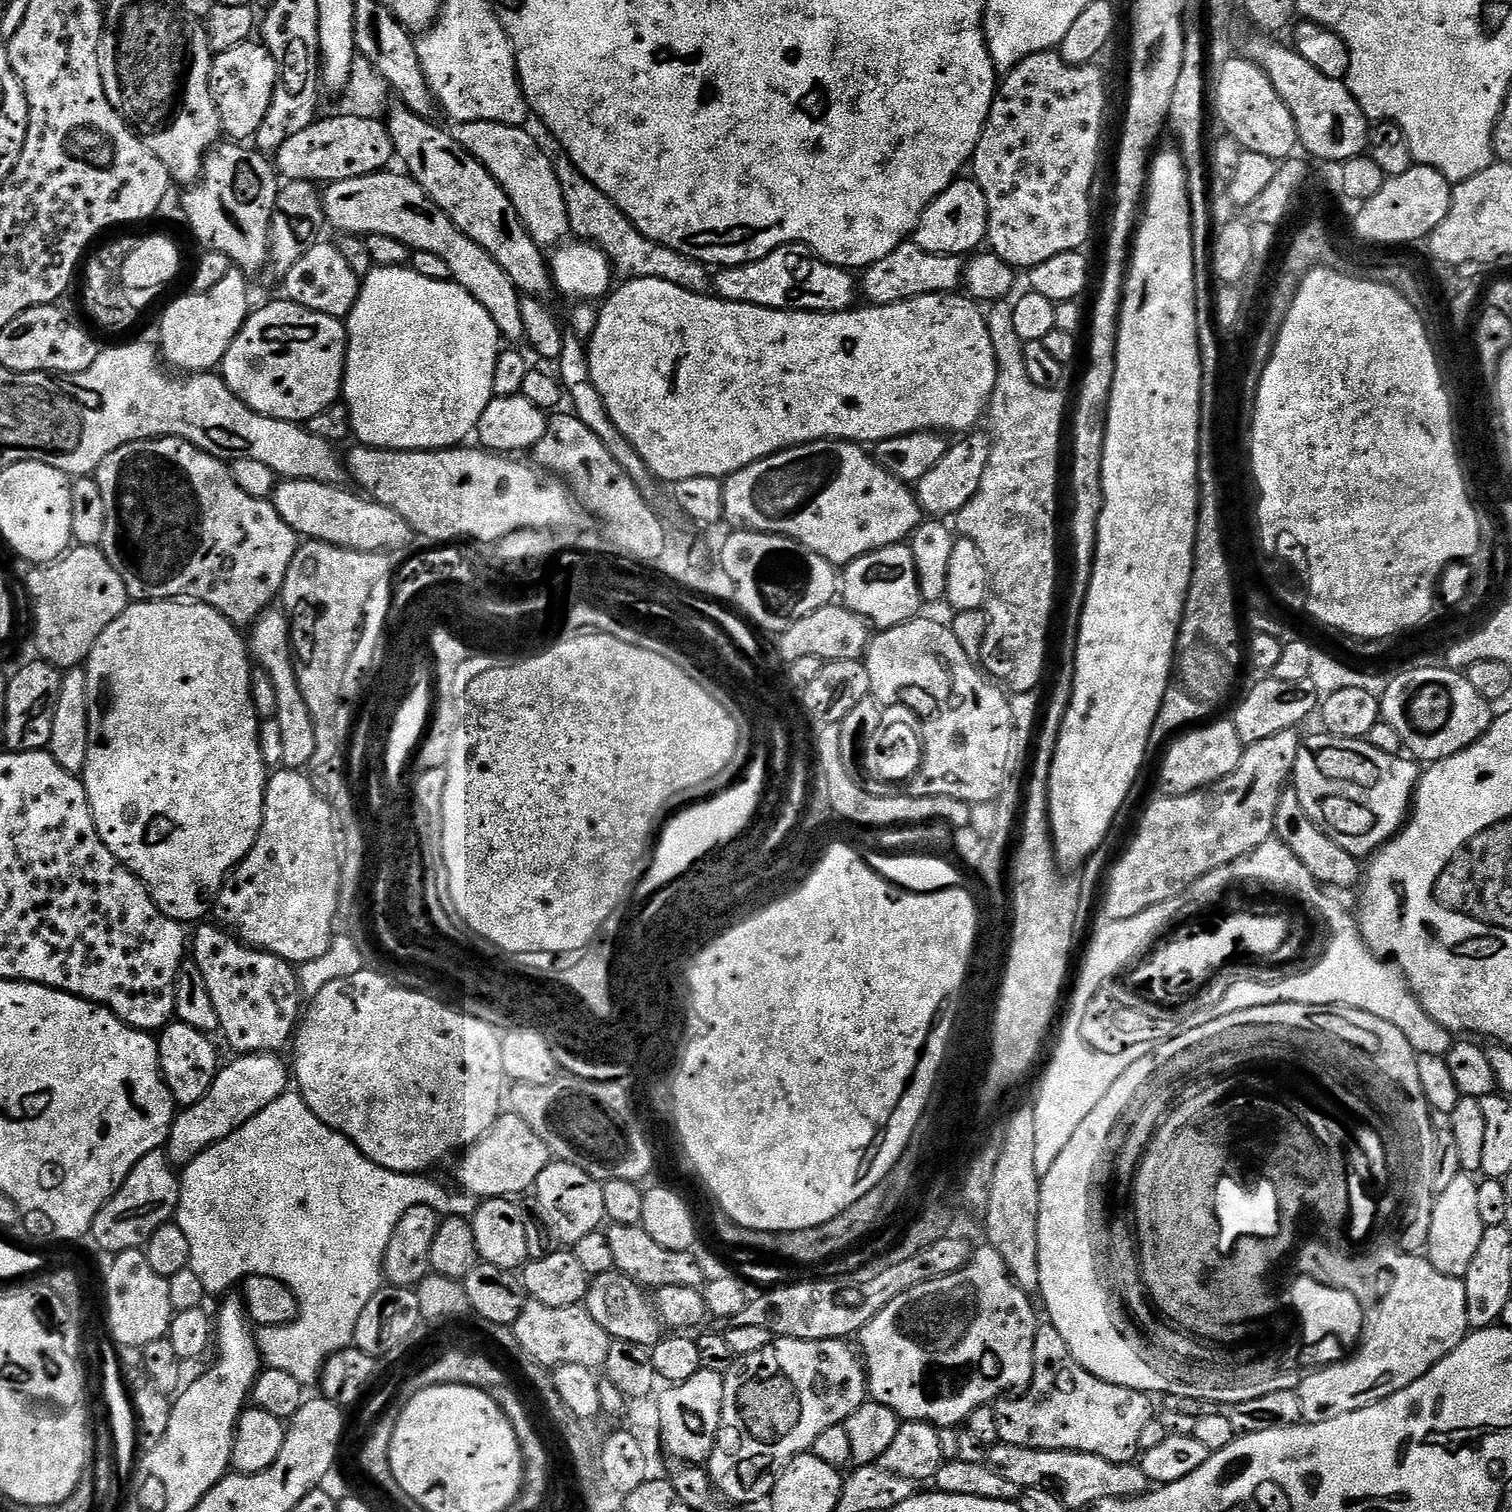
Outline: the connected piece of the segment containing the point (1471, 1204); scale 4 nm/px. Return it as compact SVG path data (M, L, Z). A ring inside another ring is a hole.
M1461 1174L1446 1186L1435 1197L1433 1202L1433 1212L1430 1218L1429 1238L1426 1245L1426 1259L1432 1263L1434 1270L1438 1270L1447 1276L1463 1277L1466 1270L1470 1270L1470 1262L1474 1259L1474 1254L1478 1251L1478 1245L1482 1243L1482 1234L1485 1227L1482 1218L1478 1215L1478 1183L1471 1175Z

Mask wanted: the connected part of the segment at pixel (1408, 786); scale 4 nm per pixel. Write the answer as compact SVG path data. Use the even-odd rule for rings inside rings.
M1319 734L1312 736L1296 750L1294 791L1306 814L1323 826L1351 856L1368 858L1399 833L1414 803L1416 785L1420 783L1422 768L1415 759L1403 760L1403 755L1391 756L1378 750L1367 739L1351 740L1345 736Z

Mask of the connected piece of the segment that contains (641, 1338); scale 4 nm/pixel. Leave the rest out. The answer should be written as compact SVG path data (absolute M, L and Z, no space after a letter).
M613 1270L595 1277L589 1283L584 1307L615 1341L634 1342L635 1345L653 1348L660 1339L663 1339L664 1324L653 1297L643 1285L624 1273Z

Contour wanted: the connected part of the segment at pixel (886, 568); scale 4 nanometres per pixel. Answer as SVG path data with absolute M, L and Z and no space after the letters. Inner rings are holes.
M904 542L891 544L847 565L842 572L842 603L880 630L917 619L922 597L911 547Z

